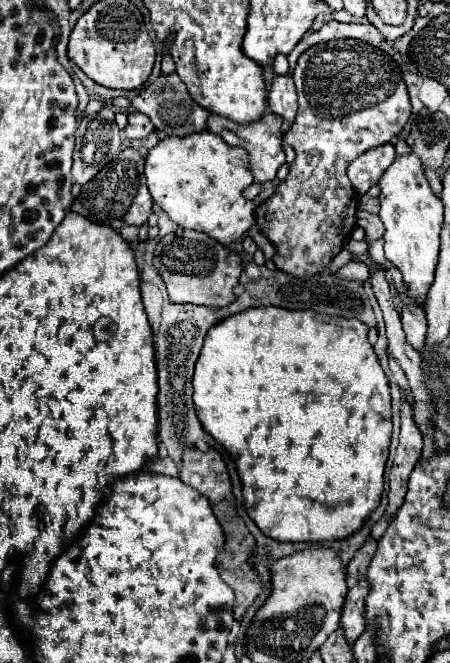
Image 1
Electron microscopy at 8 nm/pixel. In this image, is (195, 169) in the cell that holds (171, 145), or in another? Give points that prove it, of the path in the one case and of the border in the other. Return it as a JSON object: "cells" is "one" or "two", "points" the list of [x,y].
{"cells":"one","points":[[183,158]]}

